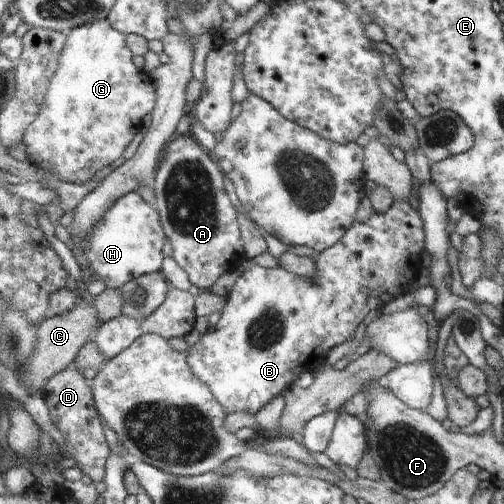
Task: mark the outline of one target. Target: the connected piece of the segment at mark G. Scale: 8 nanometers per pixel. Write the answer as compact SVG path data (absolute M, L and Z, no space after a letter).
M94 20L94 22L90 22L90 24L82 24L82 26L78 26L67 32L64 48L62 48L60 58L58 58L56 72L54 72L54 76L50 78L50 82L48 82L48 87L46 88L46 94L44 94L43 97L44 103L42 104L42 110L40 110L40 112L36 114L36 118L28 124L28 128L26 128L26 132L24 132L24 138L22 138L23 144L26 146L28 160L32 162L32 164L36 164L36 166L40 166L40 168L52 172L54 179L78 185L90 181L90 178L92 178L98 170L102 170L102 168L108 166L108 164L112 165L112 162L122 156L122 152L126 150L126 146L134 140L136 132L142 128L144 116L152 113L156 101L153 80L150 74L144 70L138 70L138 68L132 64L132 52L126 48L125 39L126 35L124 33L118 32L115 28L110 28L110 22L108 22L108 20Z

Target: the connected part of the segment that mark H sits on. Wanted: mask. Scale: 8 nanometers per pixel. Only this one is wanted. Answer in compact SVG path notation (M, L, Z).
M135 191L118 198L102 216L100 224L92 228L83 255L84 260L90 264L89 270L97 279L107 288L118 289L140 276L161 272L164 259L162 246L165 242L157 210Z

